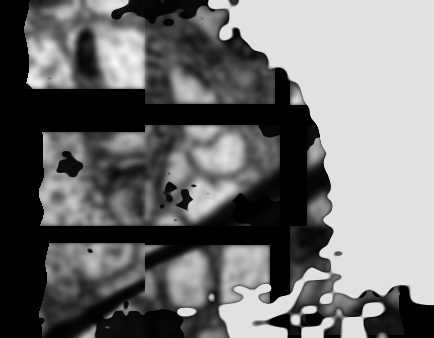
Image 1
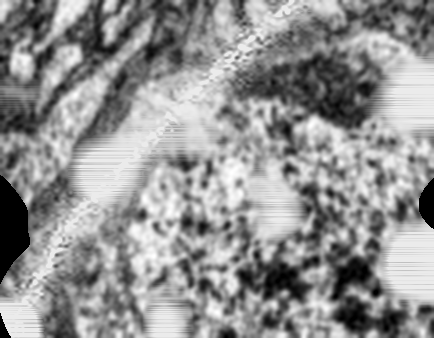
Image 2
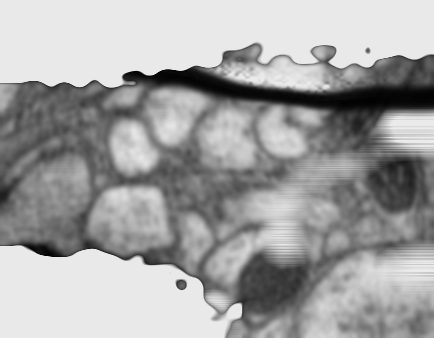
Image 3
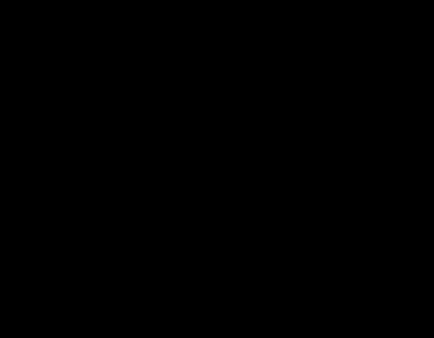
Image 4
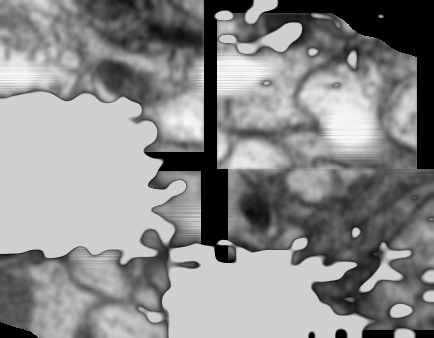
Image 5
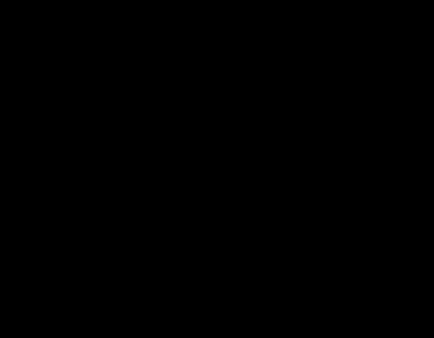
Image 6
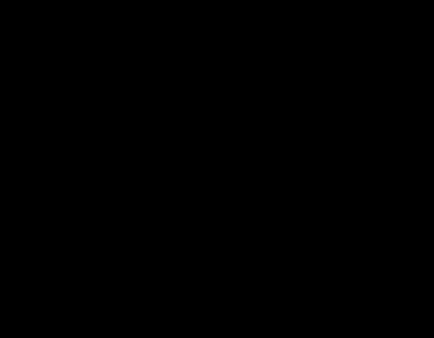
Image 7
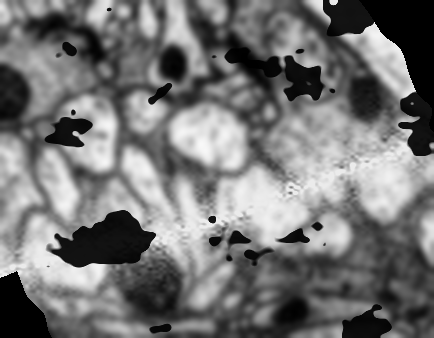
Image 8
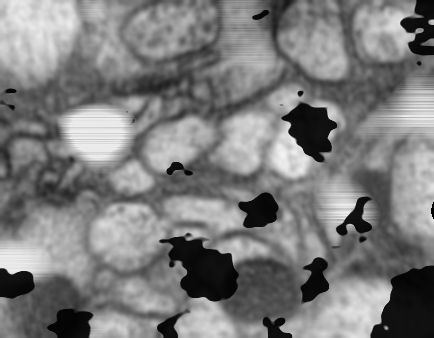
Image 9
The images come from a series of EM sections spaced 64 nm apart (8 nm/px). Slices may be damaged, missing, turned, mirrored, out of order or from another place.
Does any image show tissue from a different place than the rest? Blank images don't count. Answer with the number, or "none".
2

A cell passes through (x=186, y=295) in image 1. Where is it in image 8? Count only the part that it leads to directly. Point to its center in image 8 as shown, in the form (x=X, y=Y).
(x=142, y=111)

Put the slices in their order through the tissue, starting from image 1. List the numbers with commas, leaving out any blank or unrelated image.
1, 3, 9, 8, 5

